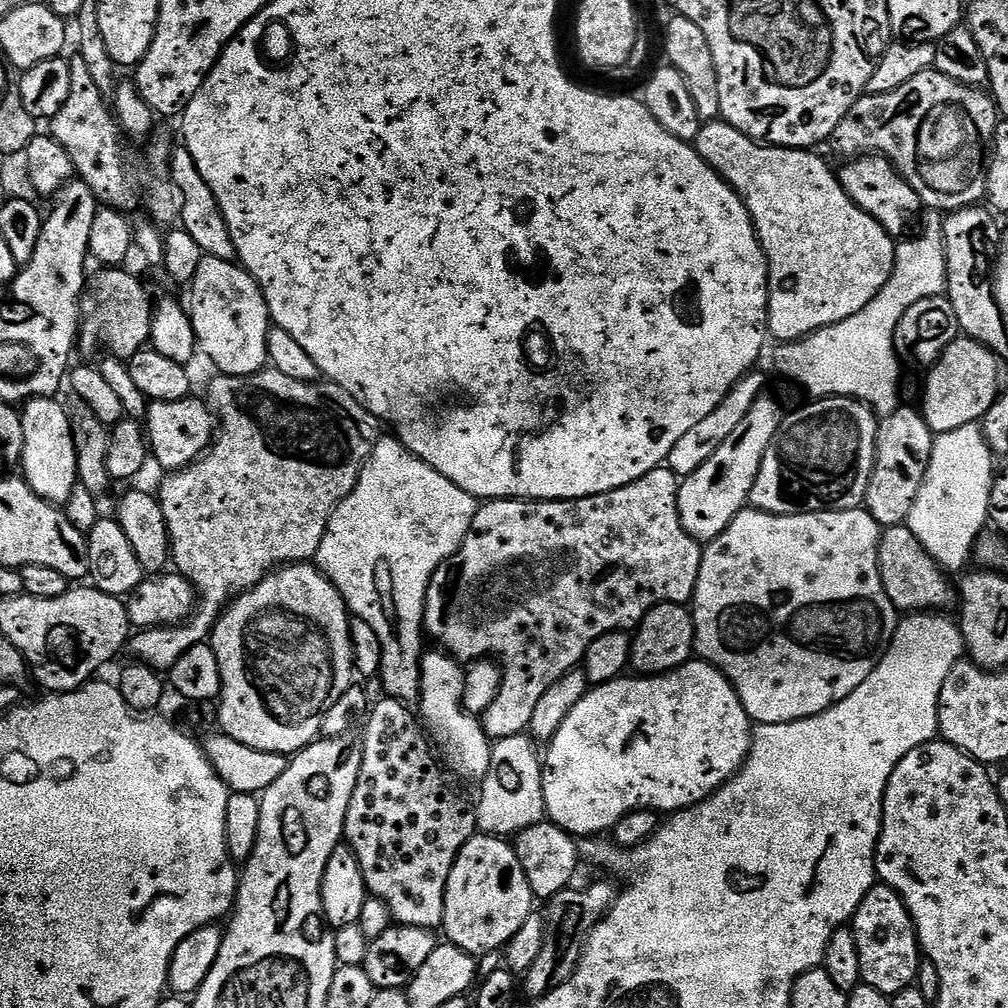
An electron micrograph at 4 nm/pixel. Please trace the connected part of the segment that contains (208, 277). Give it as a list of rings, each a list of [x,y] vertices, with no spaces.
[[[205,256],[203,260],[198,262],[198,270],[193,274],[190,287],[192,287],[192,308],[190,304],[190,315],[192,318],[192,329],[196,335],[196,343],[212,359],[212,364],[216,367],[217,373],[226,376],[253,376],[254,373],[261,371],[268,364],[268,351],[266,350],[266,338],[270,327],[270,317],[268,315],[268,303],[260,289],[260,283],[255,280],[249,272],[244,271],[239,263],[223,260],[222,258],[214,258],[213,256]]]

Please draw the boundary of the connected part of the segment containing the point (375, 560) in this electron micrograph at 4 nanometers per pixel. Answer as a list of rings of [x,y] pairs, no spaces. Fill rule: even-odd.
[[[381,438],[376,443],[375,450],[372,451],[370,458],[364,464],[364,469],[360,471],[360,480],[354,486],[354,490],[350,490],[350,494],[344,500],[341,500],[340,505],[333,510],[332,517],[330,517],[326,526],[326,534],[322,538],[322,546],[318,550],[314,563],[324,573],[324,577],[332,581],[333,586],[342,594],[349,613],[355,619],[366,622],[374,629],[374,634],[378,634],[378,642],[382,642],[382,666],[380,667],[378,680],[379,683],[384,683],[384,688],[388,691],[385,693],[394,700],[416,702],[420,699],[420,665],[422,653],[426,648],[424,646],[424,640],[426,641],[424,631],[424,599],[426,598],[426,590],[430,586],[432,576],[438,570],[438,566],[445,564],[462,546],[462,542],[474,522],[478,501],[476,497],[466,494],[466,490],[454,486],[454,482],[450,482],[438,470],[434,470],[427,459],[415,456],[406,447],[403,439],[391,439]]]

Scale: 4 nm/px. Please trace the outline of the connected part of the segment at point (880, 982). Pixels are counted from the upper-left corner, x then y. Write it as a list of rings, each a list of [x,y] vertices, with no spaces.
[[[877,883],[864,896],[862,906],[858,906],[850,927],[856,935],[858,958],[862,962],[863,983],[882,990],[889,998],[903,988],[913,987],[920,969],[922,949],[916,936],[916,927],[908,913],[908,907],[900,895],[886,884]]]

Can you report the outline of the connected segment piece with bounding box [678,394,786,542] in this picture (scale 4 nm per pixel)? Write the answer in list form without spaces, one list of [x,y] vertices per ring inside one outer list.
[[[768,394],[750,406],[750,414],[742,418],[742,423],[734,429],[734,434],[714,450],[714,454],[694,474],[680,480],[678,494],[678,514],[682,526],[695,540],[707,542],[718,538],[726,526],[748,504],[750,490],[754,490],[754,482],[758,478],[758,470],[762,466],[762,458],[774,438],[778,434],[780,423],[786,415],[785,409],[780,409],[776,400],[771,400]]]

